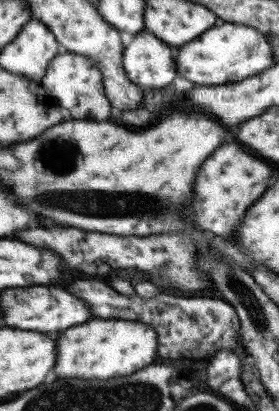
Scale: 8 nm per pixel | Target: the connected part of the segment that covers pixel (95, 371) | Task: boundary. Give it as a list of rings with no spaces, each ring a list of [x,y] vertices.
[[[86,321],[82,325],[62,331],[56,339],[54,375],[76,379],[108,379],[130,375],[156,357],[156,333],[136,321]]]

